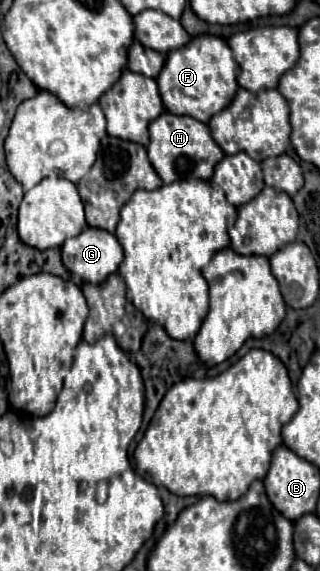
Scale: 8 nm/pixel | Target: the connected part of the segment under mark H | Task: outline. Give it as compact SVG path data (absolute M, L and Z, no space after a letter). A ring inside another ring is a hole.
M164 111L158 119L150 123L150 145L148 145L148 159L164 183L174 183L180 179L212 179L214 165L224 159L224 151L216 145L210 135L210 129L192 119L180 117Z

